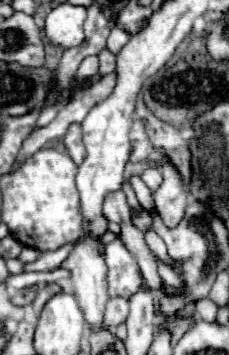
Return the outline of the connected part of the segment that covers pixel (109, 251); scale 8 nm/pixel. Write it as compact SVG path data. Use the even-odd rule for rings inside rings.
M116 237L112 243L104 245L104 261L108 265L108 297L130 299L134 293L144 289L144 279L136 259L130 255L126 245Z

